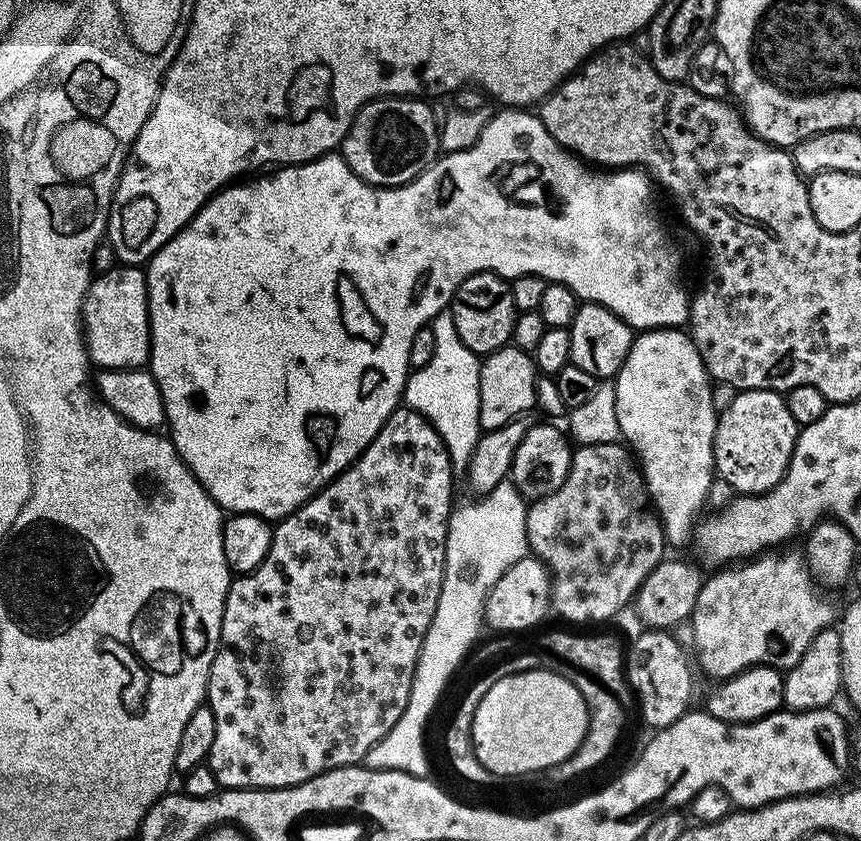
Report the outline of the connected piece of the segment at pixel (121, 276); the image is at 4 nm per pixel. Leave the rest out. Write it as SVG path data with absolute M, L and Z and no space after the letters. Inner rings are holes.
M115 266L97 275L88 285L82 313L88 359L97 369L140 370L152 355L152 333L148 327L148 277L140 266Z

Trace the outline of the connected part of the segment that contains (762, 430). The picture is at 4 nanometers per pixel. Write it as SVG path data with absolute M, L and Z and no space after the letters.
M770 390L737 391L734 402L716 417L712 443L712 463L720 476L733 488L733 493L763 496L784 476L796 448L798 425L790 414L787 399Z

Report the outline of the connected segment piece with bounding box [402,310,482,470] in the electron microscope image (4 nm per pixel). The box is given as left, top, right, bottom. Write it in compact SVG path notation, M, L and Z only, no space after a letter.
M445 310L433 318L430 325L434 334L434 358L426 366L415 369L404 386L403 403L422 414L442 438L444 449L452 459L453 469L467 465L482 435L480 427L480 361L458 338L451 311Z

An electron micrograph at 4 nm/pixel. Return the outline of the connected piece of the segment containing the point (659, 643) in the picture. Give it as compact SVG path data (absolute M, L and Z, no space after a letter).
M644 630L626 648L626 679L635 699L640 700L640 712L652 730L670 726L689 711L692 700L692 668L690 656L668 630Z

